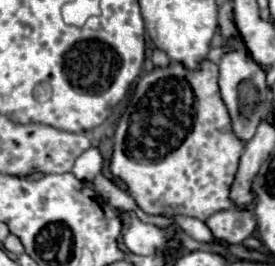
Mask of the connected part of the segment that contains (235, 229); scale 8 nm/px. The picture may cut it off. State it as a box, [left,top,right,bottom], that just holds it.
[206,207,256,245]

